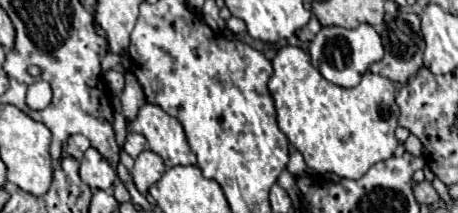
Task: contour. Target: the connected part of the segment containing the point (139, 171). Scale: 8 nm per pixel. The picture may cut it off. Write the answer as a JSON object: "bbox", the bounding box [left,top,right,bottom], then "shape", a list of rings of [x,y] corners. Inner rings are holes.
{"bbox":[132,149,166,195],"shape":[[[144,149],[136,159],[134,159],[134,169],[132,169],[132,179],[134,179],[134,185],[136,189],[146,195],[150,185],[154,185],[162,173],[166,171],[164,167],[164,161],[160,155],[156,155],[154,151],[150,149]]]}

